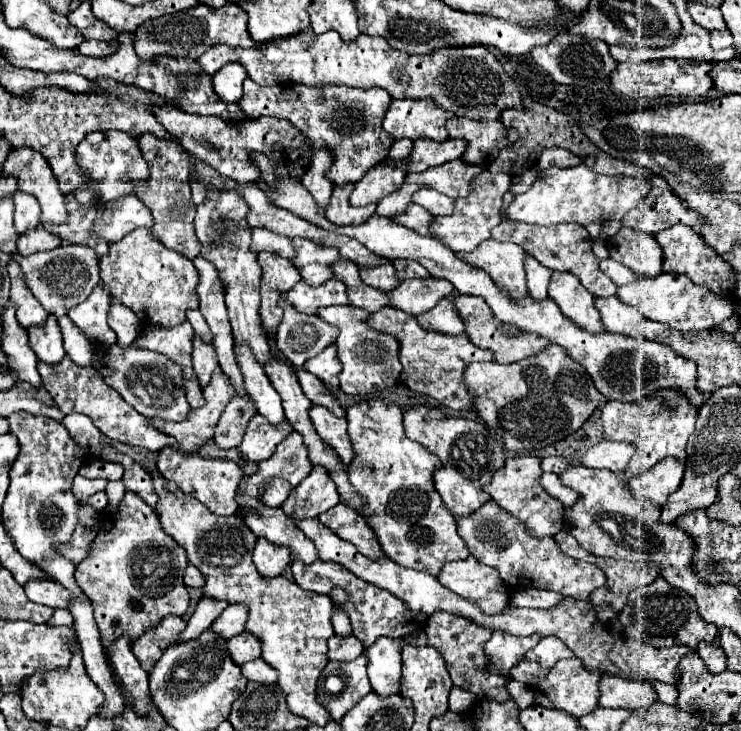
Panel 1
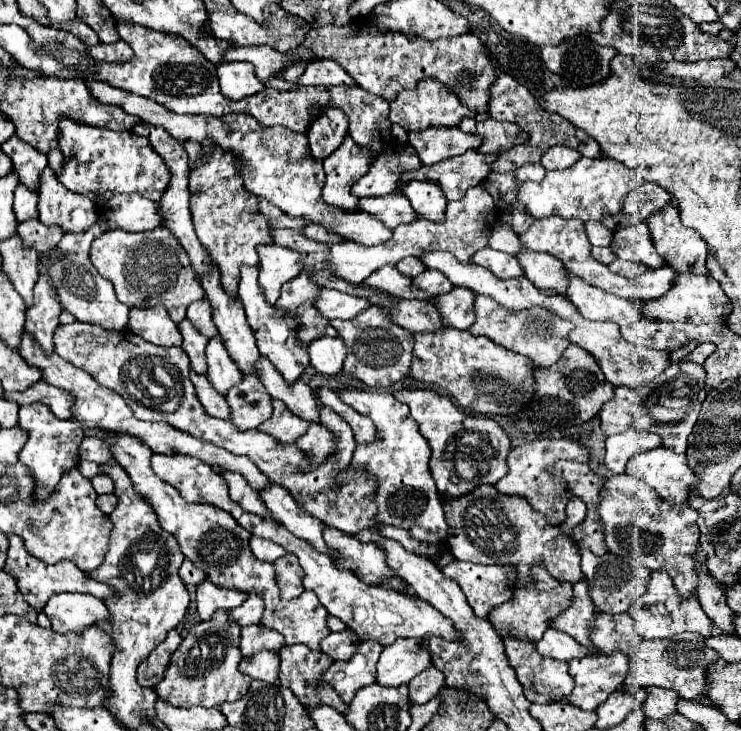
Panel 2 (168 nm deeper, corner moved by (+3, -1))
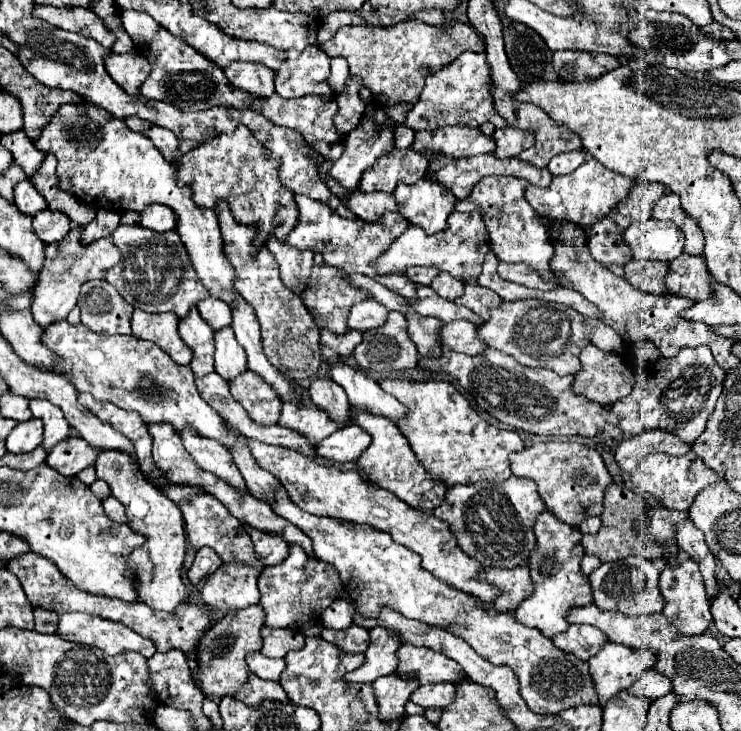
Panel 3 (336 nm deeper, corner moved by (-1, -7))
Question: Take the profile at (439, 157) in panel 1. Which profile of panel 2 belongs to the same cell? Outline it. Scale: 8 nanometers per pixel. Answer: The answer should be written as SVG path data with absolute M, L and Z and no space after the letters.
M428 128L422 132L410 132L408 136L410 146L418 152L418 158L426 166L460 156L466 150L480 146L478 136L464 134L458 128Z

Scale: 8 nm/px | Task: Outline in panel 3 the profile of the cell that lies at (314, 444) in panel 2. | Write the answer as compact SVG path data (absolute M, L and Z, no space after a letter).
M356 424L346 426L318 444L318 454L336 462L356 460L370 446L370 436Z

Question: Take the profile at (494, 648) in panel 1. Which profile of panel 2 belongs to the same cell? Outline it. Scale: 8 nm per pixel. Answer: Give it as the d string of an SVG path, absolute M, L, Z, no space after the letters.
M534 568L534 586L528 586L524 590L514 590L514 596L504 602L502 606L496 606L488 622L498 630L500 638L518 638L528 640L532 644L542 640L542 634L550 628L550 618L558 614L558 610L564 610L572 600L572 586L568 582L556 582L544 568Z

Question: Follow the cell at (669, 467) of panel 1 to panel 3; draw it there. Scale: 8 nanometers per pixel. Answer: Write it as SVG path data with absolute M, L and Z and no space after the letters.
M688 452L686 456L666 456L666 454L650 454L644 460L640 460L638 468L632 474L632 484L650 492L662 506L672 510L688 510L694 498L702 488L708 484L714 484L722 480L718 472L708 468L700 456L694 452Z

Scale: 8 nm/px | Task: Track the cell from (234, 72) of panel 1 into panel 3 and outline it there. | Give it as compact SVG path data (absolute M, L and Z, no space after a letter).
M234 62L228 68L224 68L224 74L236 88L246 90L254 96L266 98L274 94L274 72L264 64Z

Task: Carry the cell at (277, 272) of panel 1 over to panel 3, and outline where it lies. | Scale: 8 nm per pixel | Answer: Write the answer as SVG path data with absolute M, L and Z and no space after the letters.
M274 236L266 240L266 246L280 264L280 276L286 288L290 288L294 294L300 294L302 288L306 288L308 278L310 278L314 252L310 250L298 252L298 248L290 248L286 242L280 242Z

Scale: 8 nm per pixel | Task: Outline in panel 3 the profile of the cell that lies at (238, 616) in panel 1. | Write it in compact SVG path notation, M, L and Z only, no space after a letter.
M290 544L290 554L282 564L266 566L258 578L258 588L262 594L260 606L266 612L266 626L270 628L292 628L294 624L310 622L336 600L334 588L342 588L340 576L332 564L310 560L298 544Z

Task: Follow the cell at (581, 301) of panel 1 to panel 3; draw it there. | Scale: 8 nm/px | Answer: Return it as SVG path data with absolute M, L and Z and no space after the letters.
M490 176L480 180L466 200L458 200L454 210L472 212L480 210L486 222L486 230L490 234L490 246L498 260L502 262L524 262L530 268L538 270L544 278L550 278L550 258L554 254L554 246L548 240L546 226L538 222L536 210L524 198L524 190L528 182L514 176Z

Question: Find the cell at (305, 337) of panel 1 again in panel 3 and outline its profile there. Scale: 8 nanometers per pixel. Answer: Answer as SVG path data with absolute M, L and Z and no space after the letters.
M314 256L314 268L312 268L312 276L308 280L306 290L302 292L302 300L306 304L306 308L314 310L314 322L318 324L318 328L328 328L336 334L344 334L348 324L346 324L346 316L350 314L350 308L354 306L354 302L362 302L368 300L368 292L362 292L358 288L354 288L352 284L346 284L346 272L338 270L330 264L326 264L322 260L322 256Z

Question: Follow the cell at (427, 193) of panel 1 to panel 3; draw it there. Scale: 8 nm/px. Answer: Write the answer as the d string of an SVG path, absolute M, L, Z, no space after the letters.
M422 178L416 184L408 186L408 184L398 184L398 188L392 192L392 196L398 200L398 208L402 208L402 216L414 224L420 226L424 232L436 234L442 232L448 224L448 216L454 212L454 204L456 204L456 196L442 184L436 184L436 180L432 178Z

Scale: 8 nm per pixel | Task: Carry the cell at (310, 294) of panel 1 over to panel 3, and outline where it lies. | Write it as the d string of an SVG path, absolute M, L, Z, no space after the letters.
M364 300L360 304L354 304L350 310L350 318L348 318L348 328L354 330L374 330L380 328L386 322L388 310L378 304L376 300Z

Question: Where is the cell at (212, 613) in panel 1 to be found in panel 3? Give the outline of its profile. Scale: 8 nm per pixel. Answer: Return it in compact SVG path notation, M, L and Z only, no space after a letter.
M222 564L212 576L208 576L202 588L202 600L218 616L258 604L258 576L258 568L246 564Z

